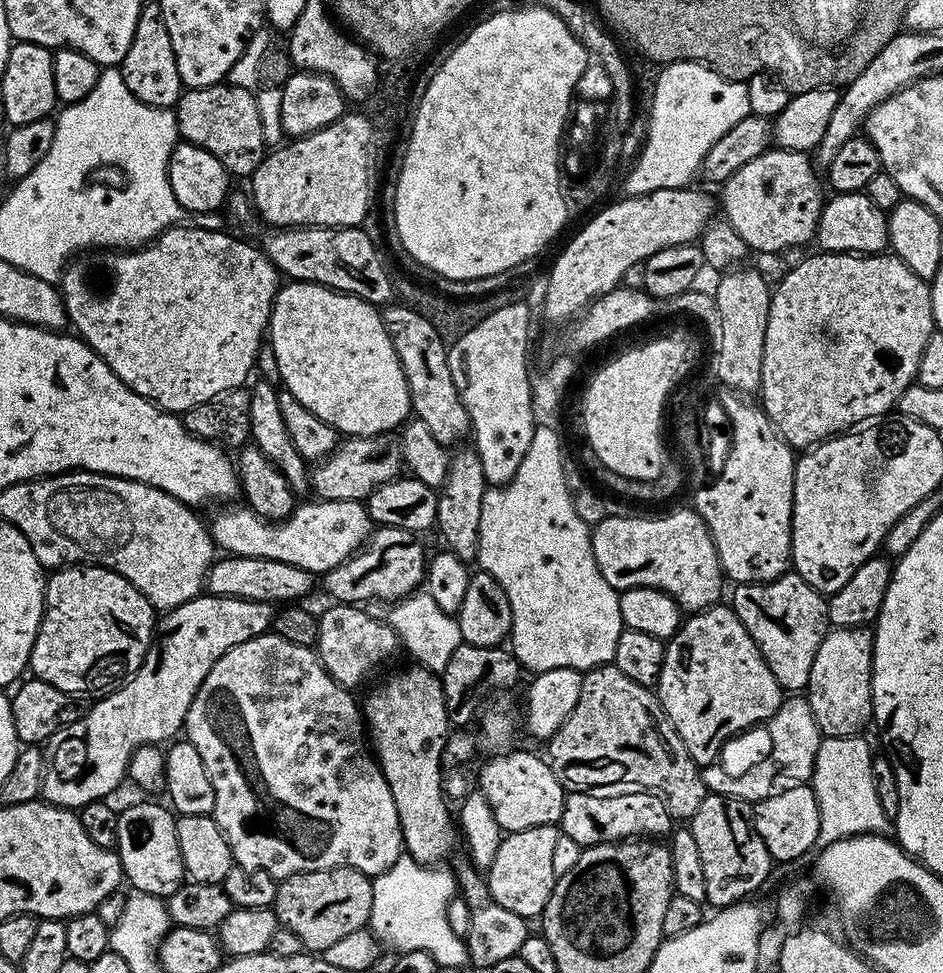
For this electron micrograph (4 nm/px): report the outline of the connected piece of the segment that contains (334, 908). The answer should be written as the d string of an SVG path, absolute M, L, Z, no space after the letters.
M327 868L286 876L279 881L274 911L283 927L302 938L309 953L321 954L334 942L363 929L368 919L373 919L372 880L353 868Z

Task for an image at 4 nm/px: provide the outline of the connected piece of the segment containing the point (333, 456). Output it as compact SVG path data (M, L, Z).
M385 434L383 436L349 436L347 438L341 439L339 443L337 443L336 448L331 452L329 456L327 456L324 460L319 461L311 469L310 472L310 488L314 493L317 492L317 497L320 500L341 500L342 502L350 502L351 500L359 500L361 502L367 501L368 495L371 494L374 490L378 490L378 486L382 486L386 482L390 482L391 480L397 479L401 475L402 469L404 468L404 456L400 452L399 443L391 435Z

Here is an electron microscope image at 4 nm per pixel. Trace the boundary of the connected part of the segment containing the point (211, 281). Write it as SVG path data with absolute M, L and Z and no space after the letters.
M173 226L160 233L155 240L144 245L139 250L88 250L77 255L65 267L58 287L64 297L64 309L68 315L69 325L75 335L83 340L114 370L114 374L124 385L130 386L136 394L142 395L148 401L173 414L182 414L201 402L209 401L215 394L228 392L241 387L248 374L257 367L256 355L260 352L260 339L265 339L268 330L268 319L272 316L272 303L282 287L281 273L270 262L263 247L247 244L236 236L227 236L224 232L211 232L208 228L184 228Z

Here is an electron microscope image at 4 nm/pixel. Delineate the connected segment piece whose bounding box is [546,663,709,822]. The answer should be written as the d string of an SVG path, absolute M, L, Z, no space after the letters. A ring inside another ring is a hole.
M615 663L584 673L578 706L547 740L546 748L546 759L559 780L588 790L595 789L595 784L624 783L620 785L654 792L664 797L666 810L676 822L691 818L709 795L701 765L690 758L655 691L626 678ZM608 764L616 768L608 768Z

